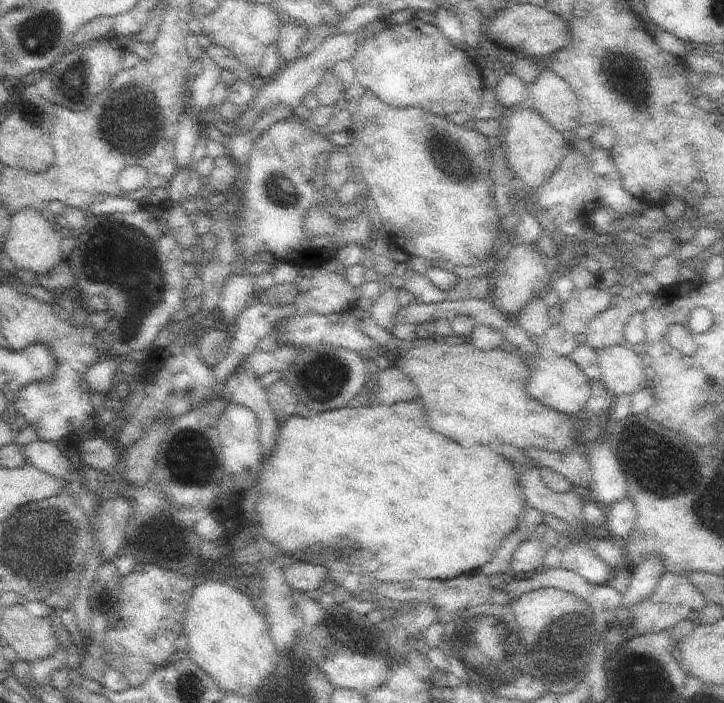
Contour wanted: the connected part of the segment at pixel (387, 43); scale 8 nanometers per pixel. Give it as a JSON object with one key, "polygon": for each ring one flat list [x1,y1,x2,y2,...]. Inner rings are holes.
{"polygon":[[411,18,403,24,387,24,385,30,377,30,375,34,361,36,355,44,353,58,349,60,357,84,367,92,375,94,381,102,393,106,393,108,423,108,435,116,447,116,463,112,471,120,475,120,477,112,483,108,483,76,481,68,475,60,471,60,463,48,455,48,443,34,437,30,437,26,429,26,427,22,421,22,419,18]]}

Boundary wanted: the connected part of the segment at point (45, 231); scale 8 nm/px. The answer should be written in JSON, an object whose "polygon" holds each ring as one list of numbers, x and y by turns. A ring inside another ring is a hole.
{"polygon":[[21,208,9,218,11,220,9,220,7,236,3,240,3,252,9,256,9,260,15,262,17,268,29,270,35,276,39,276,39,274,53,270,57,264,61,264,61,260,67,260,67,256,63,256,63,252,59,248,61,240,63,240,63,230,59,226,55,226,55,222,47,222,33,208]]}

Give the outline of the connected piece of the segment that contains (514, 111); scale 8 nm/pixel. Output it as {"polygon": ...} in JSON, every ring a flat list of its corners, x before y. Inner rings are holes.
{"polygon":[[517,106,511,108,511,112,505,112,507,116,507,132,505,132,505,148,507,148,507,164,515,178,521,180,523,192,533,192,539,186,543,186,561,166,563,156,569,150,569,142,565,142,565,136,557,130,553,130,543,116,533,110,531,106]]}

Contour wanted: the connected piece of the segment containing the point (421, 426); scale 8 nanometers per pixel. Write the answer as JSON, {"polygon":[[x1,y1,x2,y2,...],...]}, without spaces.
{"polygon":[[419,398,411,402,403,402,403,404,391,404,391,406,383,404,383,408,381,406,371,406,371,408,365,408,365,406,343,408,341,406,341,408,325,410,317,414,313,412,305,418,295,414,295,416,289,416,283,424,279,424,279,434,275,438,277,442,273,450,269,454,261,452,263,460,259,468,259,480,255,480,251,500,247,504,247,510,255,512,257,516,253,534,265,546,265,550,275,548,281,552,289,552,291,556,297,556,299,560,305,560,307,564,311,562,315,566,327,568,327,580,339,578,343,574,359,574,359,576,375,578,379,582,405,582,405,580,411,582,415,578,449,580,469,570,481,570,493,558,501,540,519,526,523,508,527,508,523,492,521,492,519,476,515,468,511,466,511,462,495,454,493,450,489,450,489,446,473,444,469,450,465,450,453,440,443,438,441,434,435,434,427,426,427,416]]}

